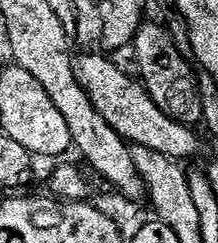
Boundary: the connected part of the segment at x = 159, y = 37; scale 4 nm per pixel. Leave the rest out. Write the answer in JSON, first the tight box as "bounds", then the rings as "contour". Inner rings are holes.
{"bounds":[133,22,202,125],"contour":[[[144,22],[137,30],[133,51],[135,50],[135,60],[139,63],[138,79],[165,115],[176,120],[178,124],[202,125],[202,96],[199,93],[199,77],[196,69],[192,61],[181,54],[177,48],[177,42],[174,41],[168,29],[162,23],[159,24]]]}

